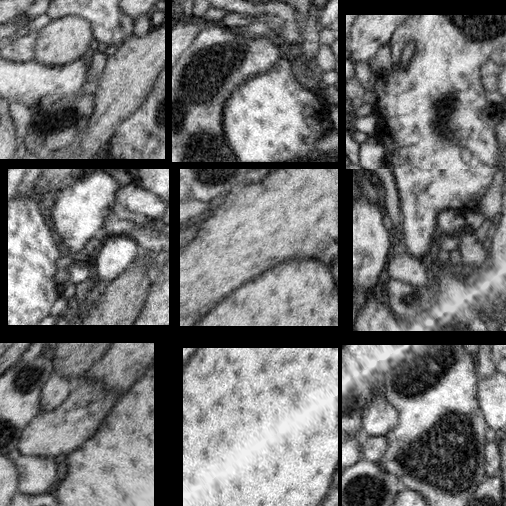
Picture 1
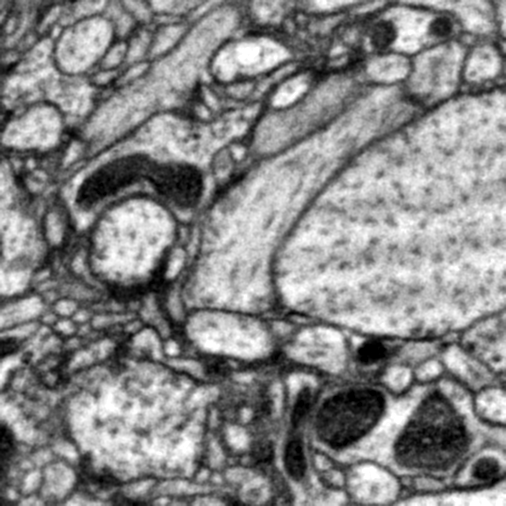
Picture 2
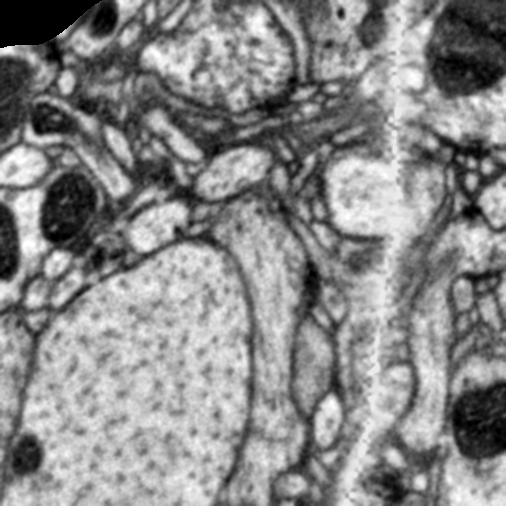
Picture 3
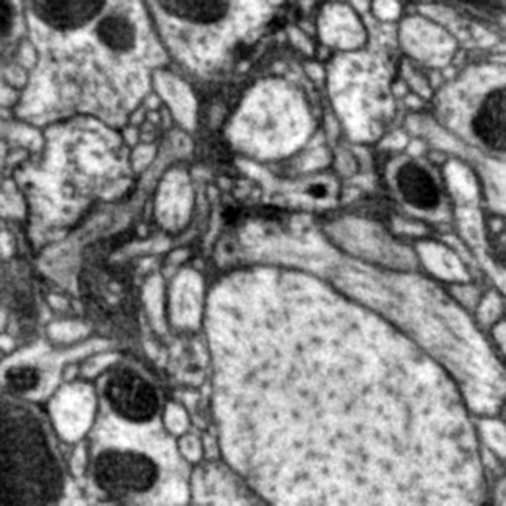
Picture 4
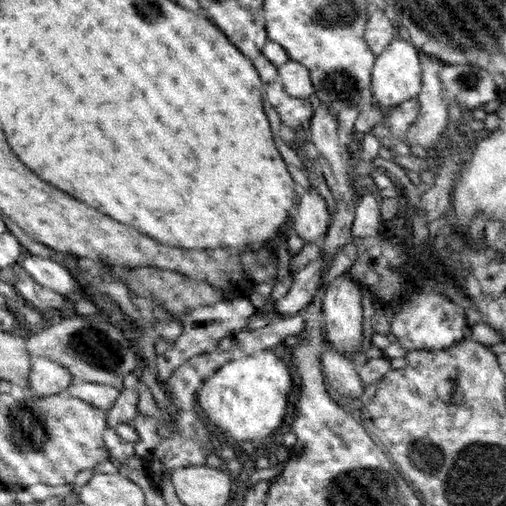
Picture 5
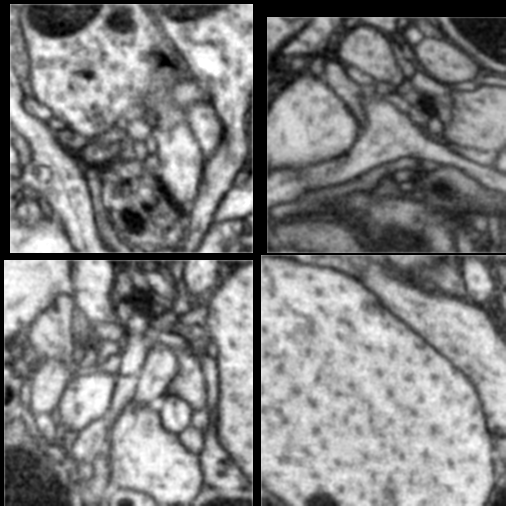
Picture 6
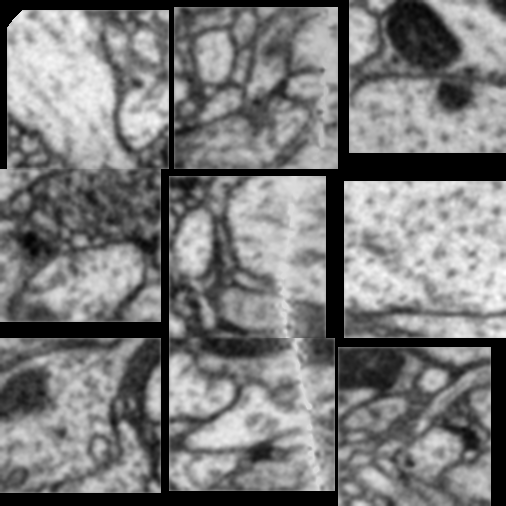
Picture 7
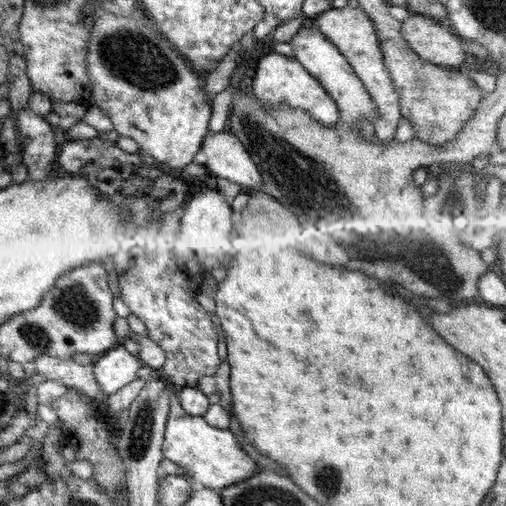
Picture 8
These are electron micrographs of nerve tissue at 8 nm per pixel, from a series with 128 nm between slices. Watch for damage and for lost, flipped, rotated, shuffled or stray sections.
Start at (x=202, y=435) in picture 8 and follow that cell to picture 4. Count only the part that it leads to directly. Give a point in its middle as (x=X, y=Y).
(x=131, y=457)

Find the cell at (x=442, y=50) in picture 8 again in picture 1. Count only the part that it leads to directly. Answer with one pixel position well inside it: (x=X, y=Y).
(x=70, y=39)

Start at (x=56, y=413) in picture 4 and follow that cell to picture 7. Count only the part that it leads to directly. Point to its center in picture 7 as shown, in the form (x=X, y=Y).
(x=215, y=50)

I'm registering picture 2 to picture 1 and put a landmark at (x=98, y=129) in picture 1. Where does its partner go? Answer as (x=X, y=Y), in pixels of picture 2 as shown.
(x=156, y=97)

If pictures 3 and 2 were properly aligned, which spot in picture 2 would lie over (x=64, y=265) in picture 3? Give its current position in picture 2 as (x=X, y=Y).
(x=392, y=368)

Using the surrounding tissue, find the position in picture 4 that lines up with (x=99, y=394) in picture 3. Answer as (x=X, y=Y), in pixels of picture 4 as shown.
(x=303, y=446)

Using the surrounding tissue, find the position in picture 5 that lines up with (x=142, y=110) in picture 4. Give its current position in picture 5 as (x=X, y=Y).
(x=388, y=374)

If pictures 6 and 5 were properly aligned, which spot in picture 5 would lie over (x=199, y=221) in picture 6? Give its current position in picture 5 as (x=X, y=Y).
(x=319, y=281)

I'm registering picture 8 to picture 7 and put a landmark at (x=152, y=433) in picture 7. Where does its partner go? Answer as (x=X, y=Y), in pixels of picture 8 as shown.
(x=285, y=49)

